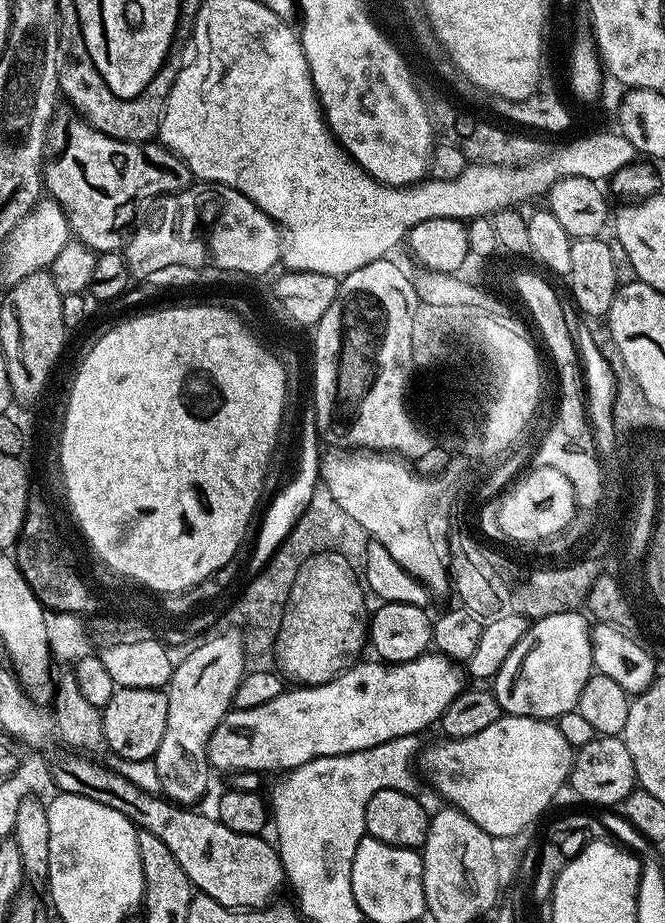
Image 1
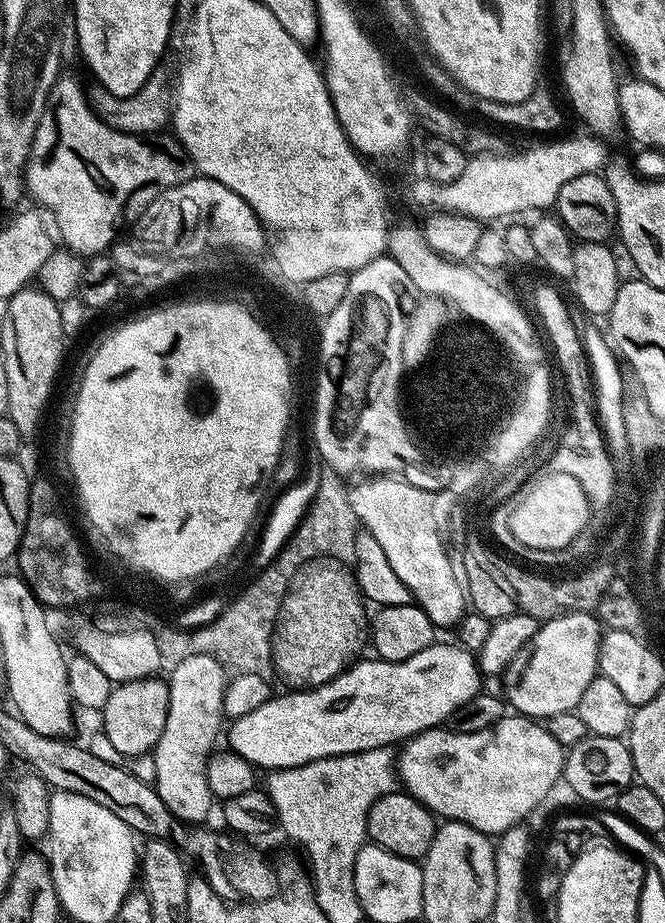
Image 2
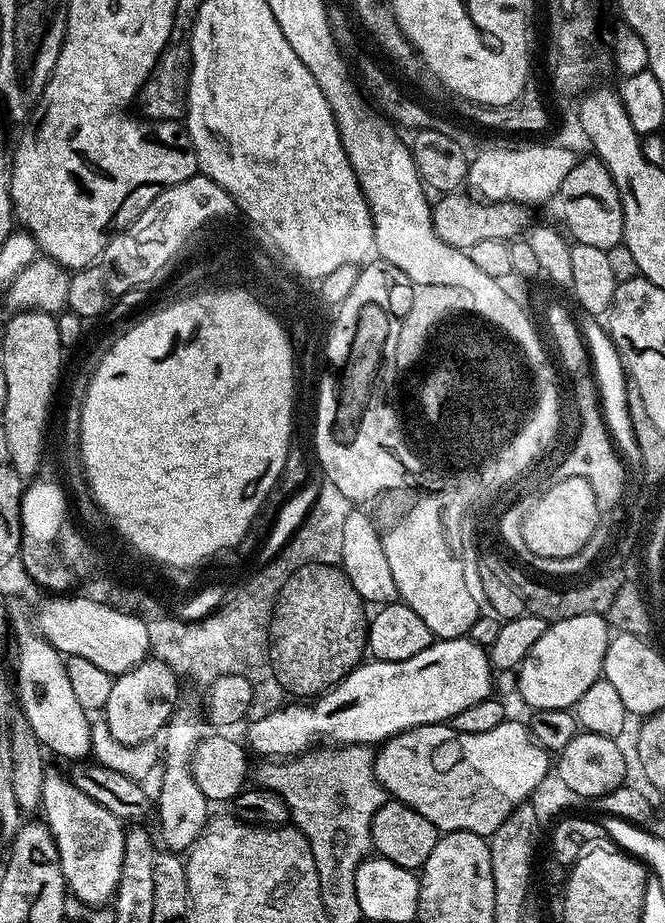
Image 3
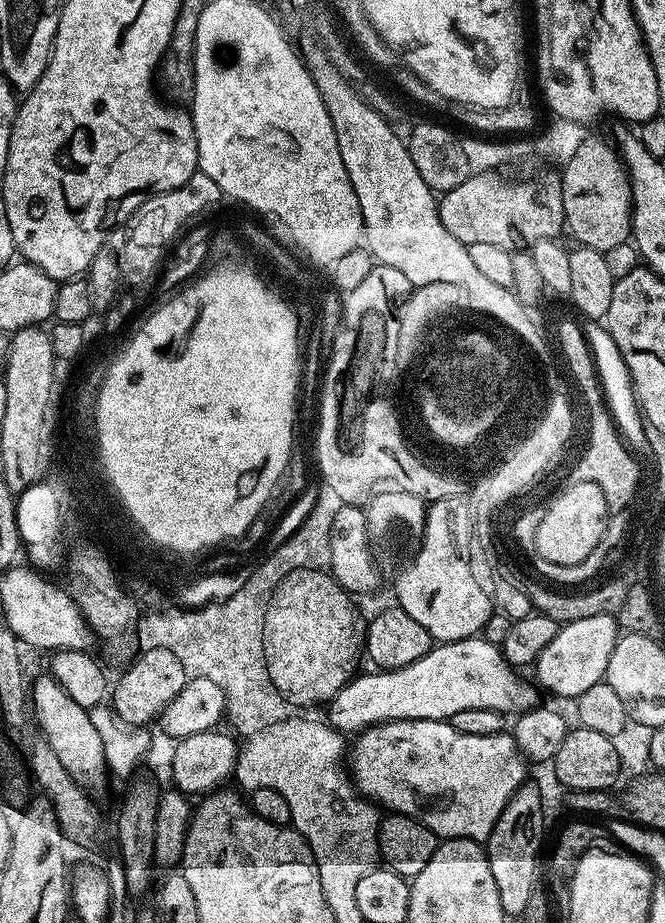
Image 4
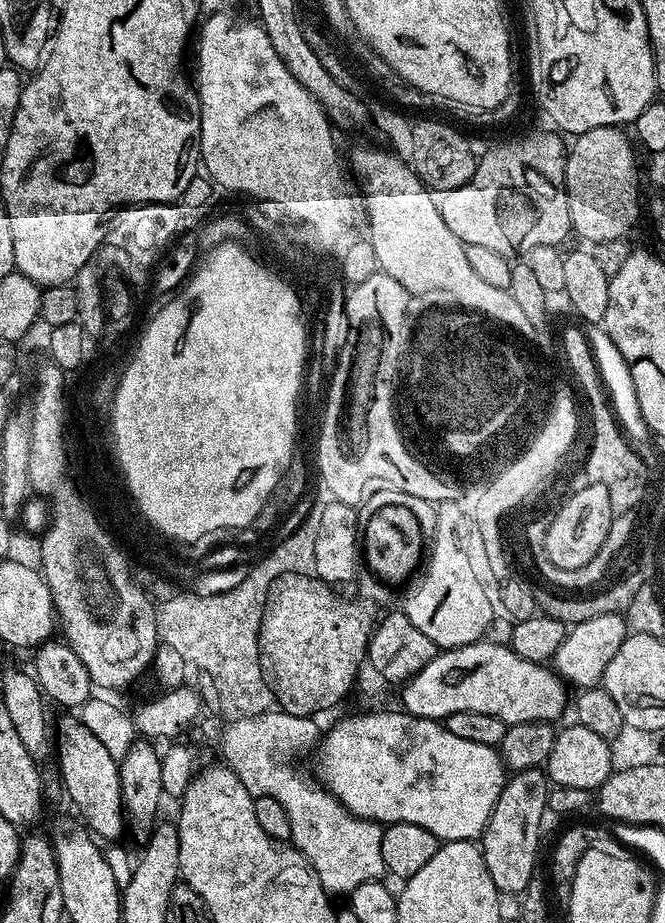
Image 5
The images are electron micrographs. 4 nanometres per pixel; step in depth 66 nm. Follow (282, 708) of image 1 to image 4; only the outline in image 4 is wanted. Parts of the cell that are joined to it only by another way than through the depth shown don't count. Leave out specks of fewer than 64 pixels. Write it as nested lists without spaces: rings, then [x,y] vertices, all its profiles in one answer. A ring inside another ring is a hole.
[[[483,638],[455,640],[449,644],[440,642],[431,648],[418,662],[410,666],[372,670],[369,676],[357,675],[348,681],[342,690],[327,705],[327,723],[341,734],[359,734],[374,724],[384,724],[387,720],[447,720],[451,721],[458,710],[494,710],[505,714],[519,714],[537,707],[535,683],[523,680],[521,673],[506,662],[503,651],[497,645]]]

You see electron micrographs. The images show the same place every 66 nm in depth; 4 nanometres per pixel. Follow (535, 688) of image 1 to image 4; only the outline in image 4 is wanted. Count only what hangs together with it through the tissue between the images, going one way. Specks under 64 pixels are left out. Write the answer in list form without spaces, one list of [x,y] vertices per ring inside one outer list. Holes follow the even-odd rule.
[[[613,613],[594,614],[594,618],[578,618],[569,624],[561,624],[546,650],[536,659],[535,683],[541,689],[556,696],[581,696],[590,686],[601,683],[607,677],[610,654],[618,639],[617,617]]]

